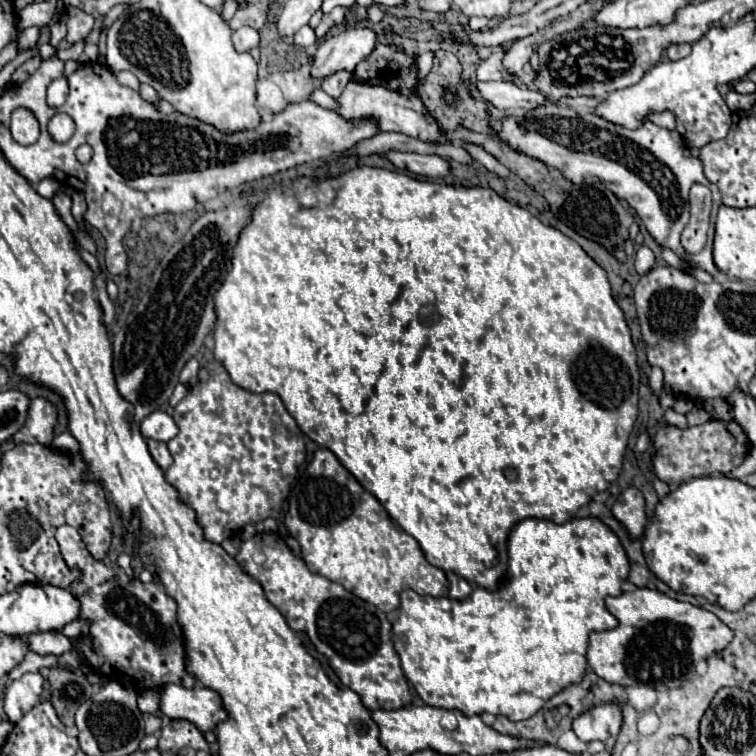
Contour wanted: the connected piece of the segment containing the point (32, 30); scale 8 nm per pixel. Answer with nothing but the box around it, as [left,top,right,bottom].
[18,27,40,51]

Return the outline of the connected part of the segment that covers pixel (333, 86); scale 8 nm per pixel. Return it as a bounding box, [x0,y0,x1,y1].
[322,71,350,97]

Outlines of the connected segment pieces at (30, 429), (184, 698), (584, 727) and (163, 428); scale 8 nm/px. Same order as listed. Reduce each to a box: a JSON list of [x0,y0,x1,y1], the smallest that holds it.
[[12,397,58,447],[160,685,228,731],[572,703,622,743],[140,411,178,443]]

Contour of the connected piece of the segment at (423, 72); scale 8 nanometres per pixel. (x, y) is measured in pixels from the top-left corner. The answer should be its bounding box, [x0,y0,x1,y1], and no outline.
[417,51,433,79]

